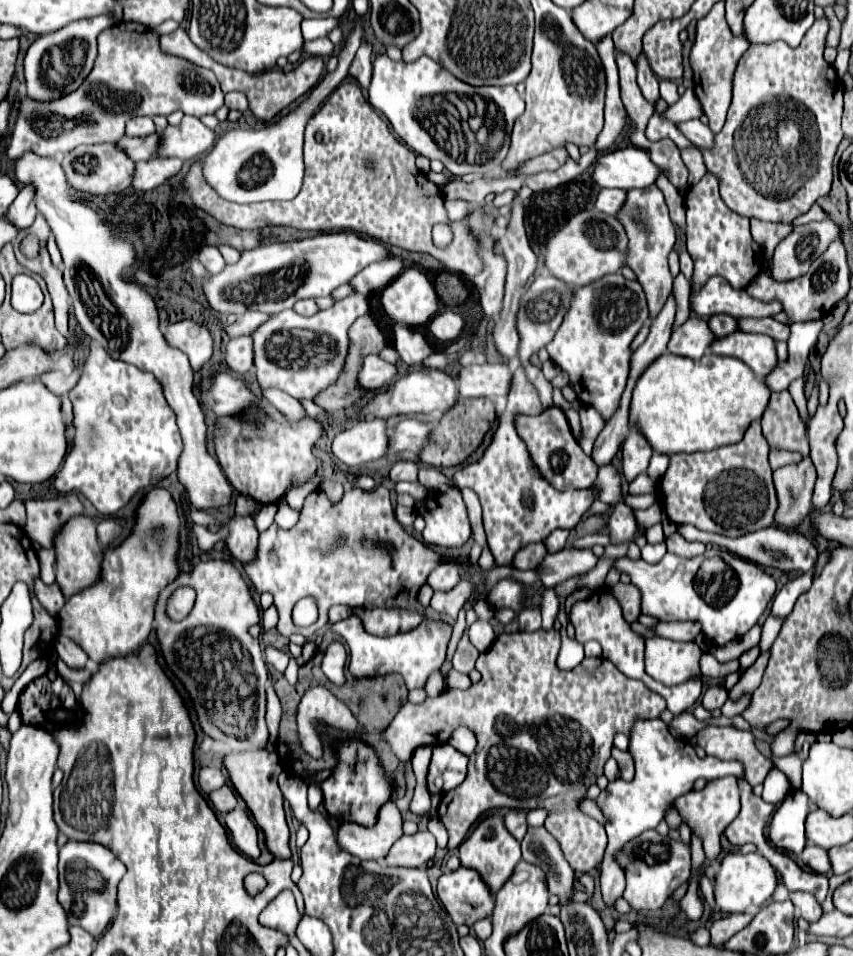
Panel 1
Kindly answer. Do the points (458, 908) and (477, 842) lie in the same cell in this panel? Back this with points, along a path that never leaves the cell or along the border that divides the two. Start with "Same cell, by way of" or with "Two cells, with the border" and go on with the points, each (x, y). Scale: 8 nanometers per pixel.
Two cells, with the border (461, 866), (479, 873), (481, 880), (483, 880), (487, 888), (494, 895)

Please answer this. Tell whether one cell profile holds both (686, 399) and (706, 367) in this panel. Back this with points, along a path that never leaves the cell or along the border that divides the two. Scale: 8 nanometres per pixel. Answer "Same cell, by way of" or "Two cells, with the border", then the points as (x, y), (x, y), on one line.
Same cell, by way of (691, 383)

